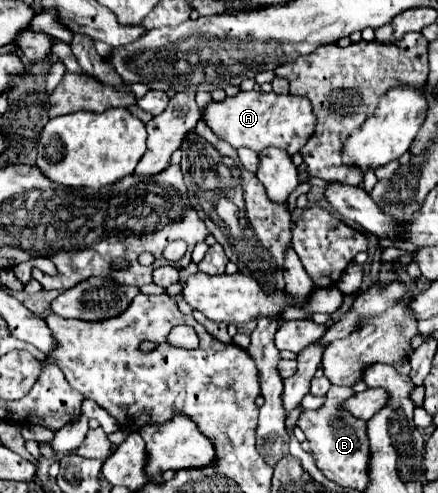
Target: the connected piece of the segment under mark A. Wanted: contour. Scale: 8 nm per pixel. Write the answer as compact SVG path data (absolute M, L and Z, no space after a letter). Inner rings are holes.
M260 89L240 91L238 95L226 97L224 101L210 101L202 109L202 119L216 133L216 137L230 143L234 149L248 147L256 153L262 153L268 147L278 147L288 155L296 155L300 151L316 125L316 117L304 97L278 95L274 91L264 93Z

